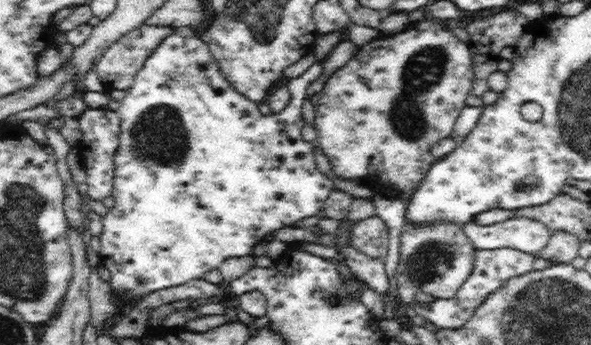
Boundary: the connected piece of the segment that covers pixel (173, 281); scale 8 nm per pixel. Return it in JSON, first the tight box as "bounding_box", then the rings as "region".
{"bounding_box":[99,33,335,299],"region":[[[174,33],[168,35],[150,53],[150,57],[135,75],[132,87],[129,87],[119,103],[119,108],[115,111],[120,116],[121,131],[120,145],[117,154],[114,155],[116,168],[114,193],[111,195],[114,198],[114,205],[101,216],[103,228],[99,235],[101,243],[99,255],[102,257],[100,266],[110,273],[109,284],[112,289],[125,293],[132,299],[141,299],[146,294],[159,289],[178,287],[192,279],[202,279],[208,271],[218,269],[218,265],[228,257],[244,257],[244,255],[254,257],[254,247],[256,243],[260,243],[260,239],[266,233],[292,226],[301,219],[318,214],[325,206],[326,198],[329,198],[335,190],[332,179],[324,175],[315,163],[314,143],[305,142],[302,138],[302,128],[306,123],[302,117],[302,106],[307,98],[306,87],[318,79],[322,73],[323,62],[314,60],[308,71],[298,77],[290,78],[286,85],[291,95],[287,106],[282,108],[280,113],[264,115],[258,110],[258,102],[243,96],[226,81],[212,55],[210,48],[197,36],[184,38]]]}

